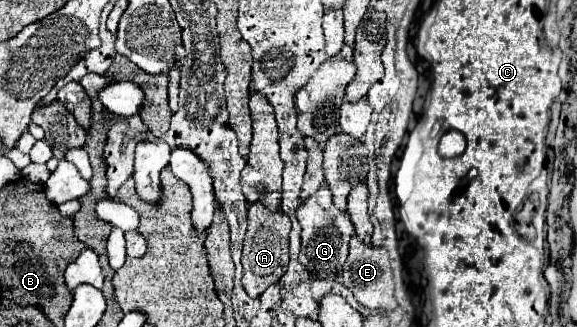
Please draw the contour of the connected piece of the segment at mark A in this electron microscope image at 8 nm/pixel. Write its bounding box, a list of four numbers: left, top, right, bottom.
[242,204,290,298]

